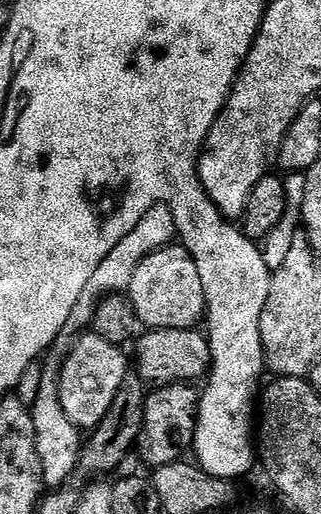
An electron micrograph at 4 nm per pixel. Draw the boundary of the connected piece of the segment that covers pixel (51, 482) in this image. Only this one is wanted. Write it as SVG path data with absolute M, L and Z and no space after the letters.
M156 203L152 207L152 211L148 211L144 215L144 219L140 219L140 223L136 223L136 227L132 231L128 231L128 235L124 235L124 239L120 239L120 243L116 243L116 247L112 247L112 251L108 251L108 259L104 259L104 263L100 263L100 267L96 267L96 275L92 275L92 279L88 279L84 291L80 294L80 299L76 299L76 307L72 307L72 315L68 315L68 323L64 323L64 327L60 331L60 335L50 346L48 356L45 358L46 366L42 369L42 382L38 385L38 394L32 400L32 408L30 414L36 423L36 445L37 451L40 452L42 469L45 472L47 486L52 489L63 488L67 481L77 472L78 461L81 457L82 446L84 444L83 434L77 425L74 425L72 419L68 417L62 406L62 400L58 394L58 382L62 376L62 363L66 360L67 353L70 352L76 338L83 331L89 330L94 324L94 312L98 310L98 304L109 293L126 293L132 283L132 275L136 275L136 267L142 259L150 253L162 249L165 245L171 244L175 240L178 228L174 222L174 212L170 210L169 204Z

